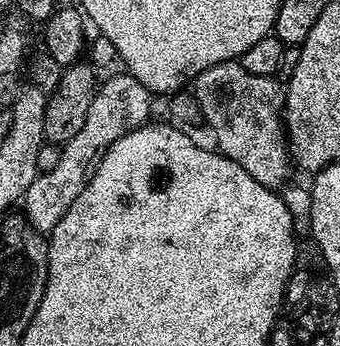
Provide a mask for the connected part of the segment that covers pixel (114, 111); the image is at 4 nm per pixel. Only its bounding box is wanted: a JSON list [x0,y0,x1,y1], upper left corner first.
[22,71,152,233]

